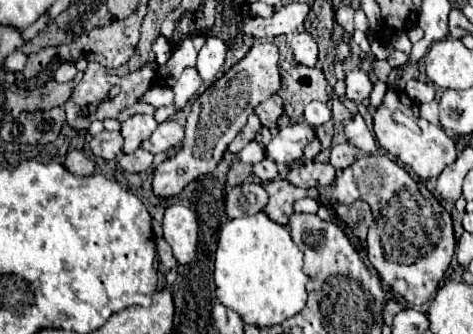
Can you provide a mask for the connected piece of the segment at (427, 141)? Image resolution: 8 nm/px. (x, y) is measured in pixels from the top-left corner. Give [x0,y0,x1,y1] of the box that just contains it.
[373,89,457,179]

